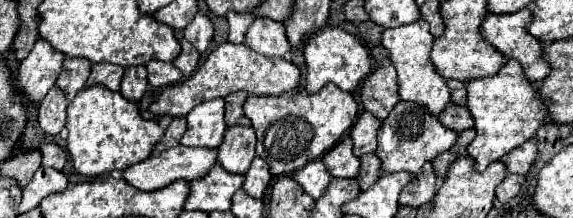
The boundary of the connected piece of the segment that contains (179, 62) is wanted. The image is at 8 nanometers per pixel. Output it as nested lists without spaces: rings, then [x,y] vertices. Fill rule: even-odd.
[[[180,38],[180,44],[182,44],[182,52],[174,60],[174,66],[180,68],[184,76],[190,76],[196,70],[198,62],[200,62],[200,52],[188,40],[184,40],[184,38]]]

